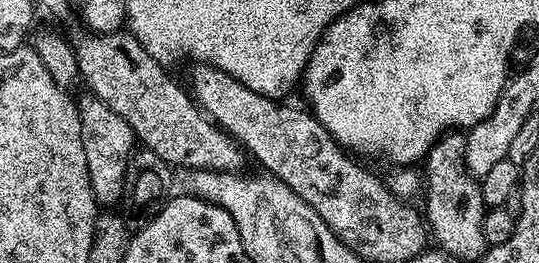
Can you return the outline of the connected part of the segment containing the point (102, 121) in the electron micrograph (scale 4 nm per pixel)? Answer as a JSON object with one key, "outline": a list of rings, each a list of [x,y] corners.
{"outline":[[[92,94],[78,96],[76,103],[80,114],[80,130],[84,138],[84,156],[88,158],[88,176],[92,182],[92,194],[99,205],[114,206],[121,201],[122,184],[126,180],[126,167],[136,151],[136,137],[132,126],[120,118],[100,98]]]}

